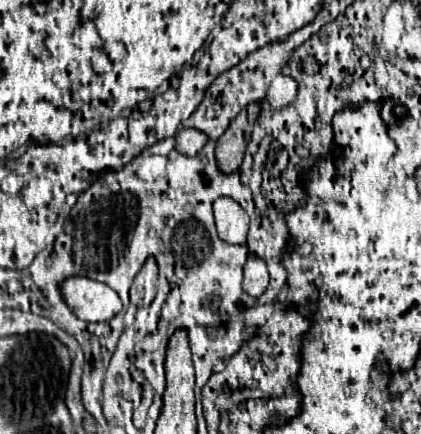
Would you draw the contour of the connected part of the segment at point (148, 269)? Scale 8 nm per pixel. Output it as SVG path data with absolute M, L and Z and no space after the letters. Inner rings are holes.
M149 257L133 279L133 285L129 291L131 303L137 307L147 307L155 297L155 285L157 285L157 263L153 257Z

